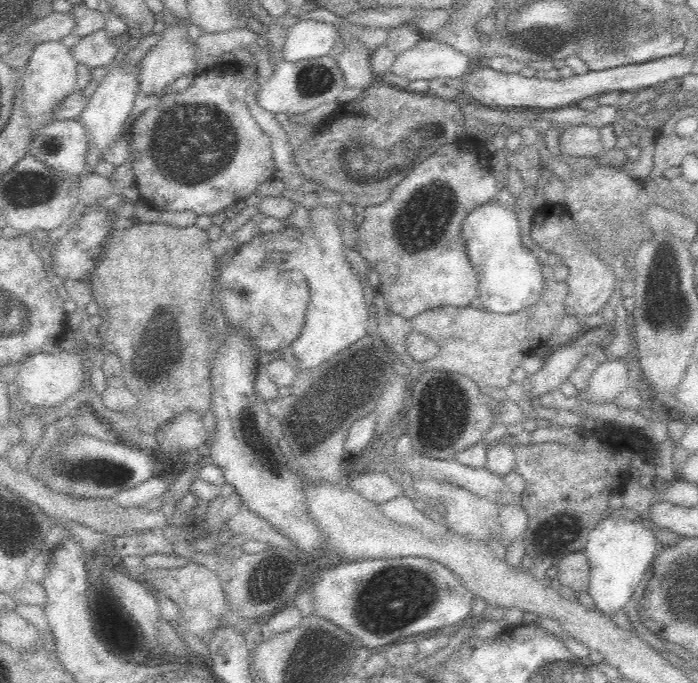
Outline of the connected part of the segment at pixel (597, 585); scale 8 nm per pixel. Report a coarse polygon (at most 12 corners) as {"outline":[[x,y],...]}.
{"outline":[[613,511],[590,532],[587,593],[612,616],[660,552],[646,522]]}

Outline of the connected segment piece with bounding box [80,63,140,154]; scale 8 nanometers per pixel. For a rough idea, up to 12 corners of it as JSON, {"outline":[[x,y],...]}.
{"outline":[[139,66],[104,76],[80,116],[101,154],[125,136]]}

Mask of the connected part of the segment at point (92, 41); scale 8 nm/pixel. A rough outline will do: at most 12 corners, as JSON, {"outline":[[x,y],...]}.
{"outline":[[104,29],[70,50],[78,65],[106,67],[119,52]]}

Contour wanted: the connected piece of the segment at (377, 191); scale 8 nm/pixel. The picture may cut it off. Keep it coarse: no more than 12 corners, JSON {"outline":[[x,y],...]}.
{"outline":[[381,79],[296,142],[299,174],[377,206],[465,137],[464,110]]}

